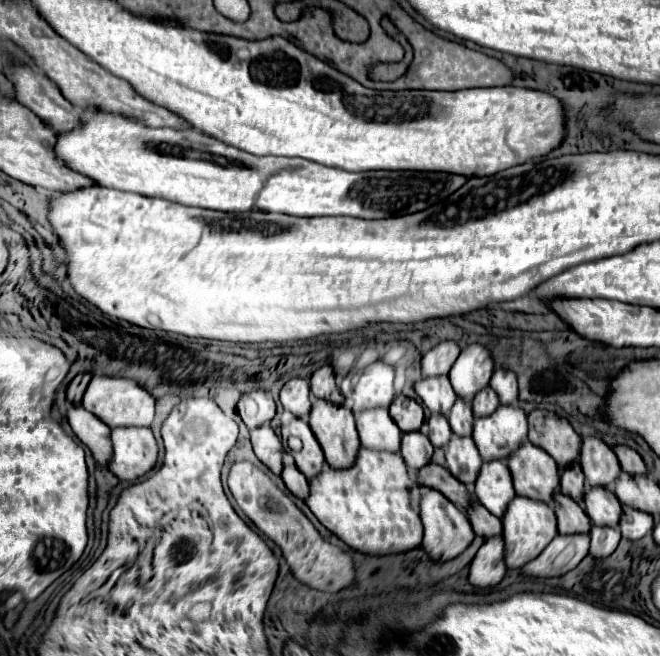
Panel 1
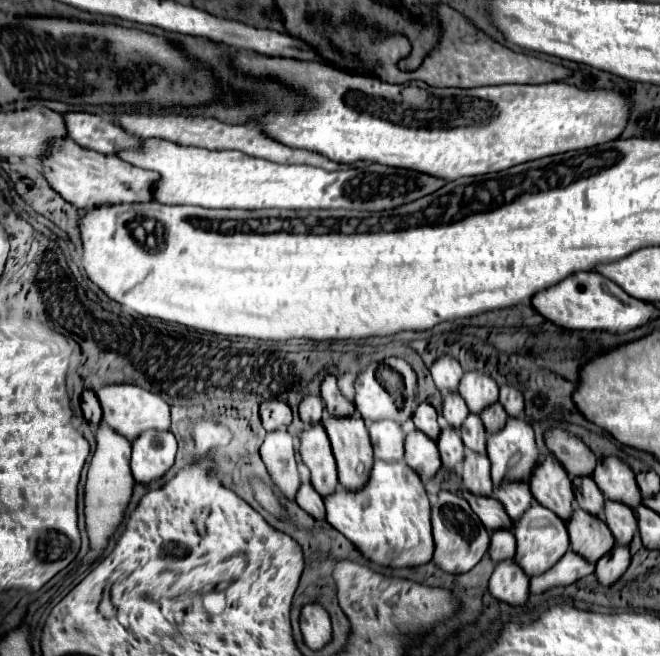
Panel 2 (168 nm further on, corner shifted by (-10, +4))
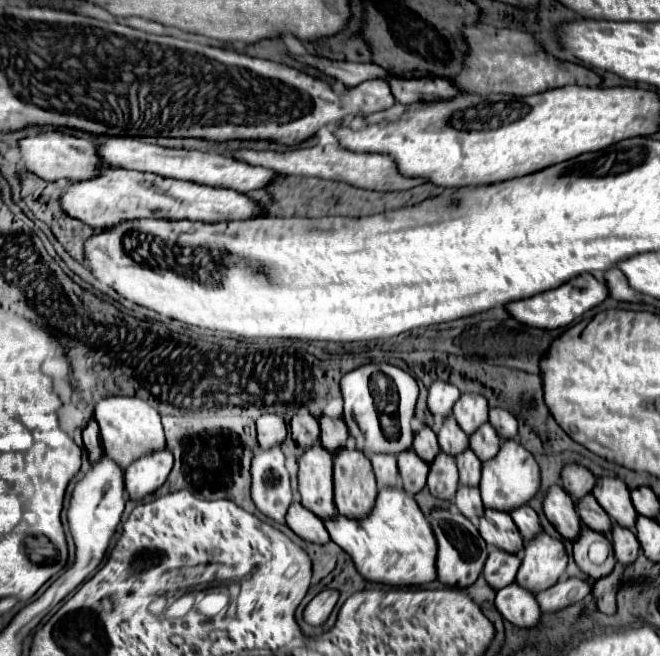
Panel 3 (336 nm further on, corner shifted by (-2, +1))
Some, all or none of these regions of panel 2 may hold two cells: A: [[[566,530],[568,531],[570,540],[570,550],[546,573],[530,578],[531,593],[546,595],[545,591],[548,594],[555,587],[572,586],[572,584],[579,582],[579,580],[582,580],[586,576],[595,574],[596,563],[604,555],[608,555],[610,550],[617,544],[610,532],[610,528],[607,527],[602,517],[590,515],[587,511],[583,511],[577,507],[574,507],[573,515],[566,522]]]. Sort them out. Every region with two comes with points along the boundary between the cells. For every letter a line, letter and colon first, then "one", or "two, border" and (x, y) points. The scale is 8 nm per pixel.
A: two, border (570, 549), (577, 552), (594, 566)

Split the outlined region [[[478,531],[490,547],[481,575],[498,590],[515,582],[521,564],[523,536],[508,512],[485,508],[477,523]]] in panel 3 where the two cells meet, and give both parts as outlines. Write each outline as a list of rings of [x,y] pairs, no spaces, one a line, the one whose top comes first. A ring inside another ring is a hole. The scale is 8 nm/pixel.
[[[485,508],[477,527],[488,547],[496,547],[510,553],[521,553],[523,536],[508,512]]]
[[[493,547],[490,548],[481,575],[492,588],[498,590],[515,582],[520,564],[521,553],[510,553]]]

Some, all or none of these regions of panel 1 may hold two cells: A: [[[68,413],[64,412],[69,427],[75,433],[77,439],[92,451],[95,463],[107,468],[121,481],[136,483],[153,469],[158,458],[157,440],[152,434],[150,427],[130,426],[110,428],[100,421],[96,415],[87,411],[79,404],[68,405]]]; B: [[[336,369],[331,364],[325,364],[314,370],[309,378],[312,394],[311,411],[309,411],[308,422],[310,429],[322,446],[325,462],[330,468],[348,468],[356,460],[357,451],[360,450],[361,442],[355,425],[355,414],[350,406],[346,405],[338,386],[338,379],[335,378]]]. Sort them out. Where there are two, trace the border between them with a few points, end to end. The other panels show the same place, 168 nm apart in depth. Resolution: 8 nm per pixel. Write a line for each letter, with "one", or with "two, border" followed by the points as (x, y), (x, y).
A: two, border (111, 428), (110, 442), (112, 451), (106, 463), (107, 465)
B: two, border (312, 399), (315, 397), (325, 398), (337, 404), (345, 405)

